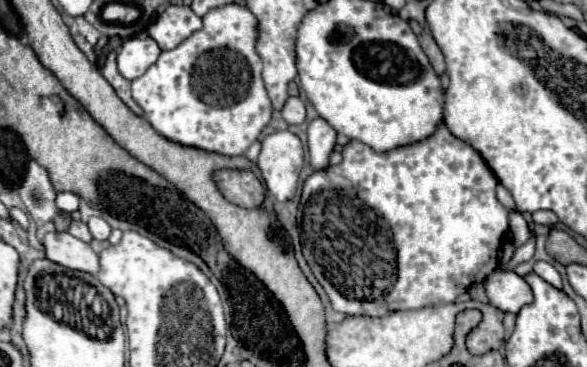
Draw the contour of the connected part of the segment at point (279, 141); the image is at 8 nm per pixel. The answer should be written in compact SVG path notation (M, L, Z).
M285 130L273 132L263 138L263 148L257 158L257 166L263 174L267 190L281 202L289 200L297 190L299 170L303 166L301 140Z

